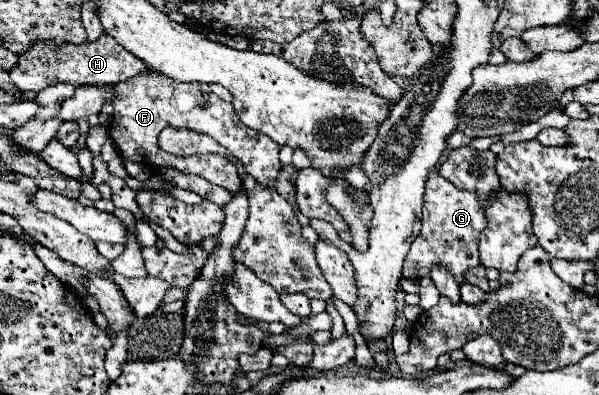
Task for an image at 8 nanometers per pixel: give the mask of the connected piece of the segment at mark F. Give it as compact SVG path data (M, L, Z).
M141 73L125 83L115 85L117 99L115 99L115 113L109 123L109 135L115 141L123 159L141 163L147 167L173 167L181 173L199 175L205 181L219 185L231 193L239 189L239 177L233 163L219 155L193 155L193 157L175 157L159 149L157 137L165 127L177 129L191 129L197 133L213 133L213 139L219 141L237 161L243 165L245 173L251 175L259 185L273 189L279 175L279 145L263 135L255 133L253 129L245 127L233 105L225 103L217 95L211 93L207 83L181 83L171 77L159 73Z

